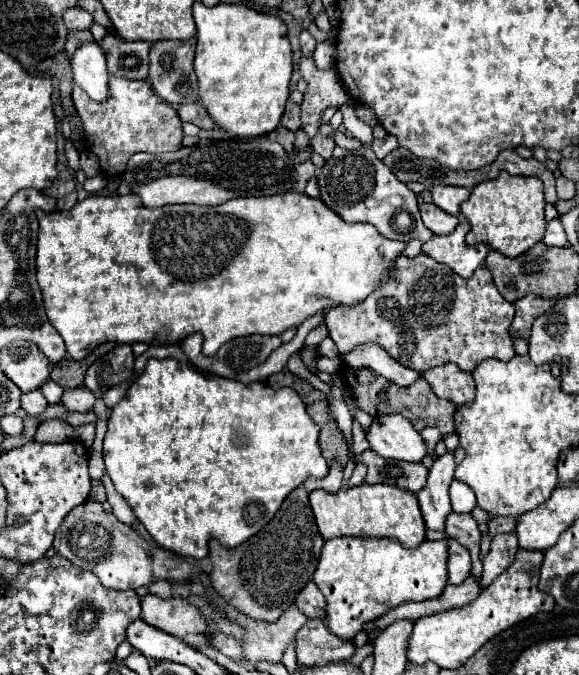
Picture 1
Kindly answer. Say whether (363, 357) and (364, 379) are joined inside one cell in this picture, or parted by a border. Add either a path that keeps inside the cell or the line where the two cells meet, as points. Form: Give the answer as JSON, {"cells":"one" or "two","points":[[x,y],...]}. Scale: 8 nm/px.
{"cells":"two","points":[[345,366],[373,370],[376,374],[384,376],[385,379],[402,388],[412,387],[422,378]]}

